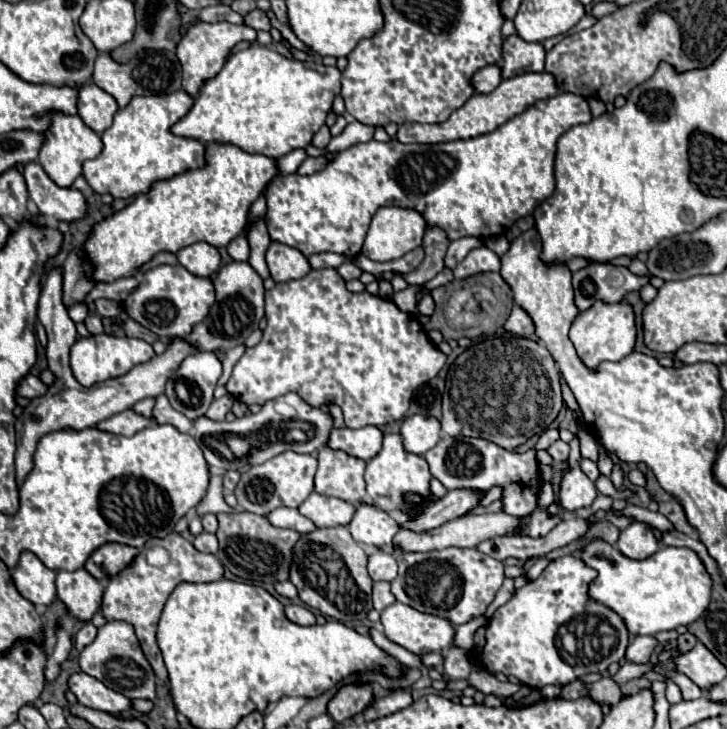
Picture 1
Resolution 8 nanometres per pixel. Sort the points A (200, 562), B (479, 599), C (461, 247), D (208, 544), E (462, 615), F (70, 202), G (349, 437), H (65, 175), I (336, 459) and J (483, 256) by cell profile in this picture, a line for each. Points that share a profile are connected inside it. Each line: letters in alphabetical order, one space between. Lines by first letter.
A
B E
C
D
F
G
H
I
J

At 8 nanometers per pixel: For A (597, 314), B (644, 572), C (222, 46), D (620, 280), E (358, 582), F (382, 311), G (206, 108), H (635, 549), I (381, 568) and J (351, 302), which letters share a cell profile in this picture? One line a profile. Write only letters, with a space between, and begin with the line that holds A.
A
B
C
D
E
F J
G
H
I

